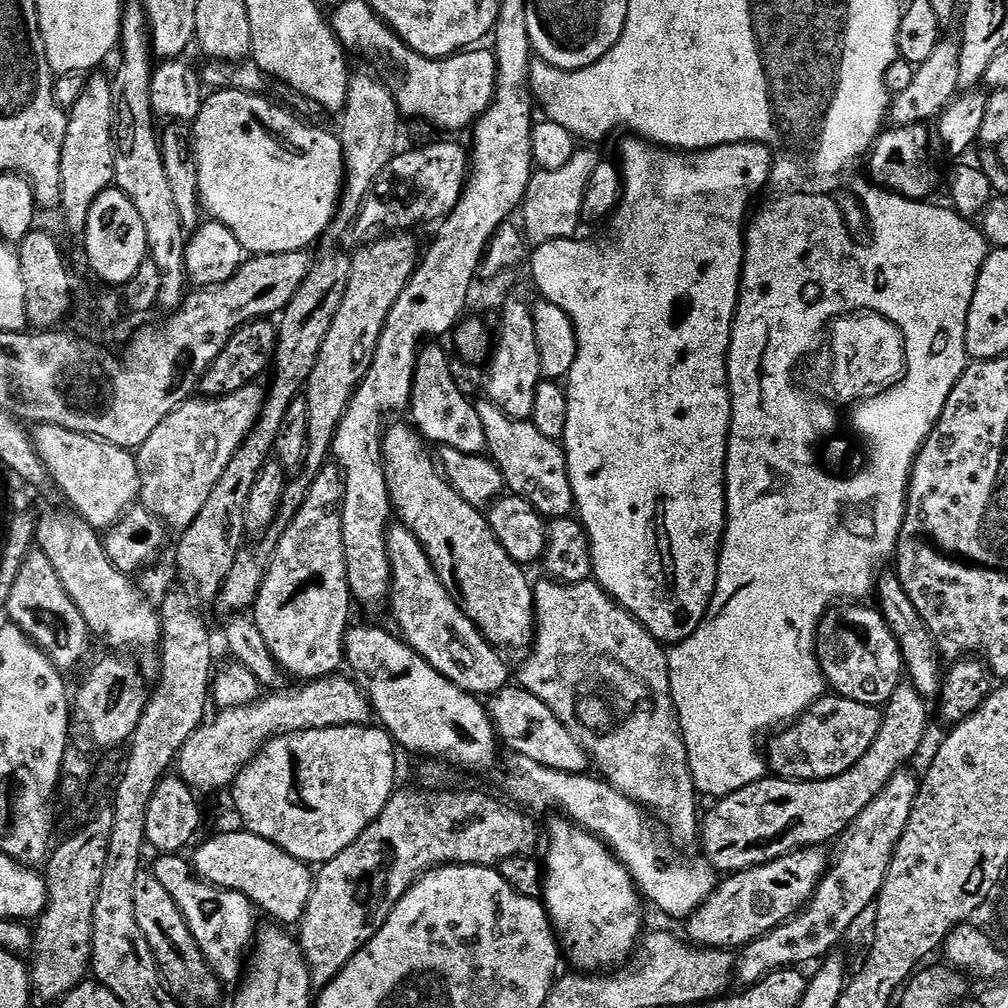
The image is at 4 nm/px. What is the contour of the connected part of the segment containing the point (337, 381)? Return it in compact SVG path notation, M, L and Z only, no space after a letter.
M389 234L383 240L374 240L371 244L361 247L360 253L352 256L350 282L346 286L346 294L342 298L342 306L338 306L338 314L334 314L334 322L326 333L326 342L322 342L322 350L318 350L314 370L306 385L306 397L309 404L309 432L307 455L316 456L320 464L329 463L332 443L336 437L338 426L348 408L350 398L356 387L364 381L365 374L374 362L374 354L378 346L378 338L386 326L386 318L390 318L390 310L394 310L394 302L402 298L402 290L416 273L418 252L416 256L416 240L412 234Z

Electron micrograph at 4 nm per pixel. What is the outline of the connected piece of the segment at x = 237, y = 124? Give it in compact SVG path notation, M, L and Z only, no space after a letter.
M234 88L216 90L205 99L200 107L198 118L191 125L190 131L196 150L198 162L198 194L203 215L208 220L217 220L222 226L229 228L242 242L245 253L269 256L270 254L282 254L283 252L303 252L315 242L319 236L323 237L332 227L332 220L336 216L336 210L340 206L340 193L344 191L344 151L340 145L339 135L335 131L323 132L320 128L311 128L303 124L292 112L287 112L280 104L271 104L267 95L256 95Z

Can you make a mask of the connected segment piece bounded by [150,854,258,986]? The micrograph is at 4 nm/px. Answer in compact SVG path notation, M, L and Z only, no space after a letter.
M160 854L155 858L156 865L150 868L151 875L155 876L158 882L162 882L162 886L166 886L166 894L170 894L170 898L184 915L190 934L194 936L194 942L200 947L210 970L219 978L221 985L235 985L246 971L246 957L253 947L258 931L258 912L252 901L241 892L205 884L193 875L189 861L183 855Z

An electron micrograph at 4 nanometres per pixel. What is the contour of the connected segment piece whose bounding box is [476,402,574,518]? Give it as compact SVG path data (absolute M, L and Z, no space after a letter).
M491 402L476 404L478 418L482 418L482 430L486 430L487 455L501 471L505 489L511 495L529 500L537 512L548 518L565 515L564 508L571 509L574 501L568 477L568 460L563 447L535 428L527 420L512 420Z

